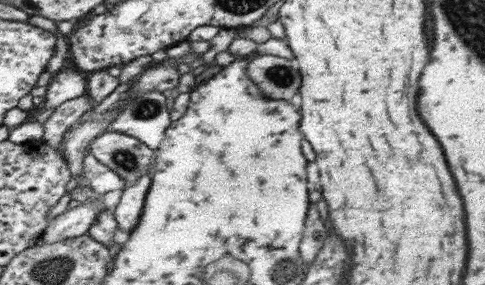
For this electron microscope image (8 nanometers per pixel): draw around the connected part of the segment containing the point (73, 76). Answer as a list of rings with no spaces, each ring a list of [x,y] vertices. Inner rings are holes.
[[[62,70],[54,74],[47,85],[45,108],[51,109],[71,101],[74,97],[85,95],[85,79],[75,70]]]

